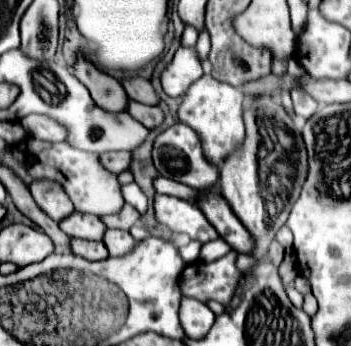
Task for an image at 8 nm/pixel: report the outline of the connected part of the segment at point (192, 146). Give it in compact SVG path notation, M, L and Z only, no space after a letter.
M176 122L172 128L164 130L156 138L152 158L154 158L154 166L158 168L160 176L172 178L172 180L182 182L182 184L186 184L190 188L196 188L196 190L214 188L216 182L218 182L218 176L220 176L218 166L210 164L210 160L204 156L202 140L200 140L198 132L194 132L188 124L182 124L182 122Z

